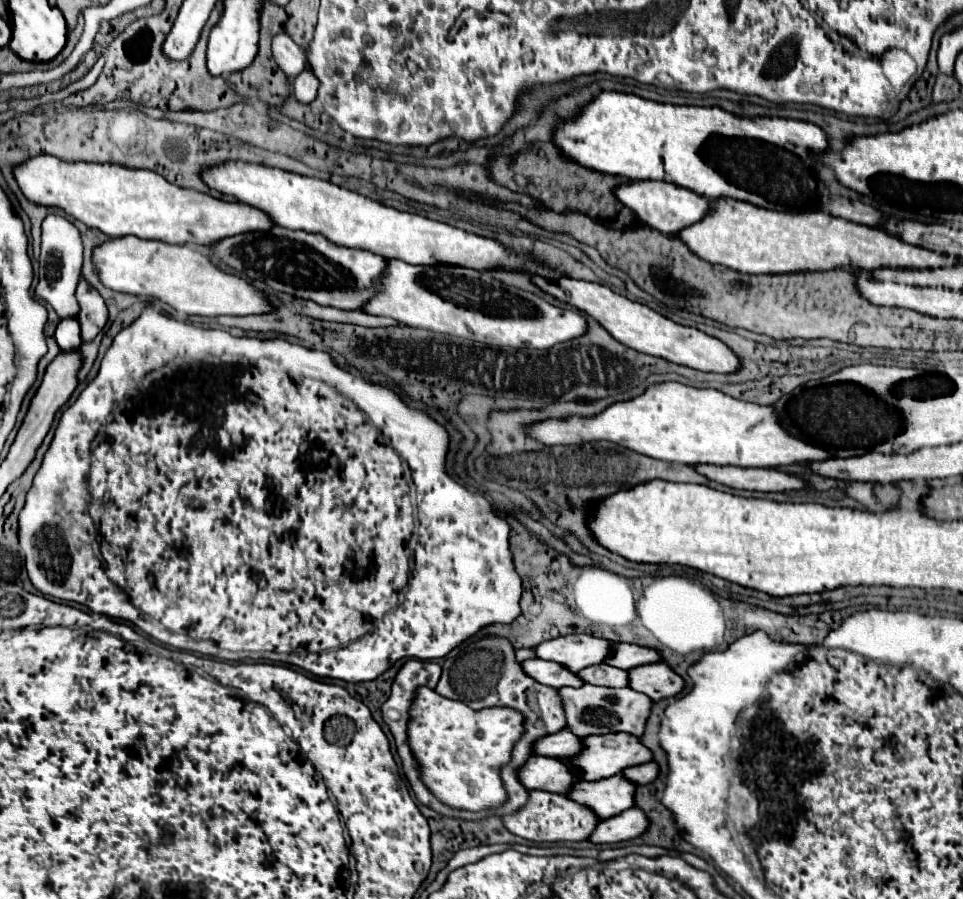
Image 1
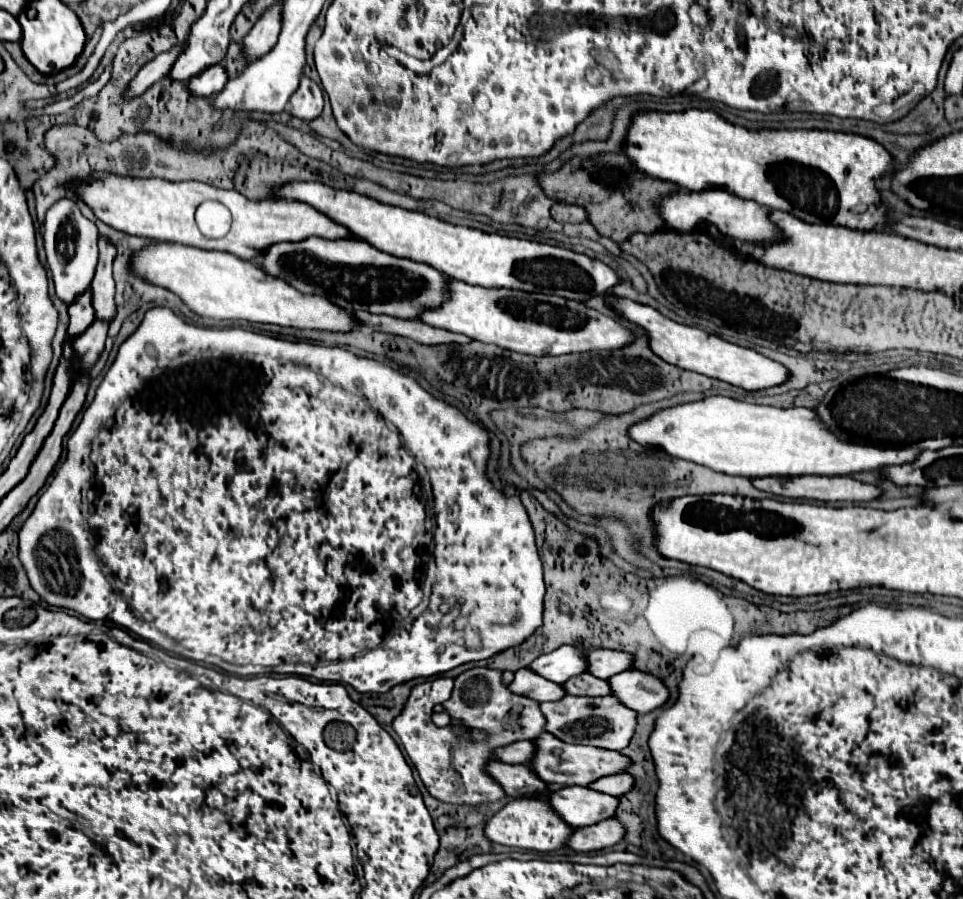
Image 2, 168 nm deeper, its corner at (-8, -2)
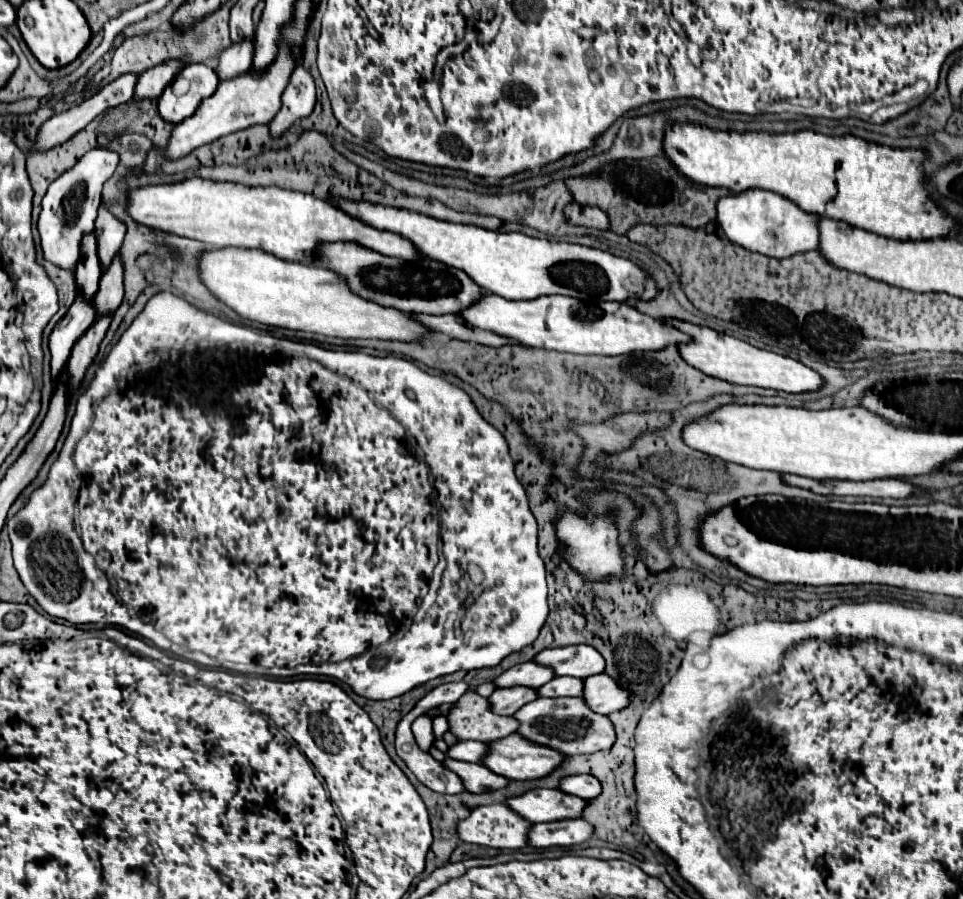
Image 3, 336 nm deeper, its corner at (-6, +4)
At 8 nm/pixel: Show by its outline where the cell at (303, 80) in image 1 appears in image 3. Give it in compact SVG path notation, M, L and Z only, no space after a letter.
M297 66L295 72L291 74L291 80L281 96L281 110L277 116L271 120L271 134L279 136L283 130L287 130L291 124L297 120L309 116L315 108L317 96L315 96L315 80L311 74L303 68Z

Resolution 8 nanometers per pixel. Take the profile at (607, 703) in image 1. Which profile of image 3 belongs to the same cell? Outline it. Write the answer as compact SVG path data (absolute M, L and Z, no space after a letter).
M561 696L557 700L537 698L525 704L521 710L517 710L515 716L521 722L517 730L521 736L533 742L551 746L567 756L593 754L599 750L607 750L613 746L613 740L615 740L613 722L609 720L609 716L597 716L597 712L593 712L591 708L585 708L585 700L581 698L567 698L567 696Z

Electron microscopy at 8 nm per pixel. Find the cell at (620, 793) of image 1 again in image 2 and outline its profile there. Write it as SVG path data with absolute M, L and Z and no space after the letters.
M565 786L549 794L547 802L557 816L567 822L567 826L579 828L601 822L603 818L611 818L615 814L615 802L619 800L583 786Z

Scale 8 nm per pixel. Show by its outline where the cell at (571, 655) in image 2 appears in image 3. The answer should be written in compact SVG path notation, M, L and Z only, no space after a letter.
M535 660L517 664L503 672L497 680L497 688L509 688L509 686L531 686L531 688L541 688L541 684L547 684L553 680L553 672L545 668L545 664L537 664Z

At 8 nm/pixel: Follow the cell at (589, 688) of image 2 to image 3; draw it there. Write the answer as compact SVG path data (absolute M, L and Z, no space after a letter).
M557 676L549 684L539 688L539 696L557 698L557 696L581 696L583 680L569 678L569 676Z

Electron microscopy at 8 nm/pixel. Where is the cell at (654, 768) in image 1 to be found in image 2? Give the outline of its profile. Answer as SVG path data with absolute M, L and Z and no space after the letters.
M613 774L613 776L603 776L595 782L591 782L587 788L591 790L599 790L603 794L609 794L609 796L619 796L619 794L625 794L627 790L631 790L631 778L627 778L627 774Z

